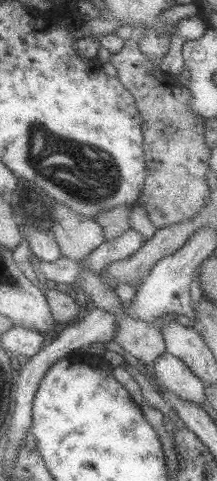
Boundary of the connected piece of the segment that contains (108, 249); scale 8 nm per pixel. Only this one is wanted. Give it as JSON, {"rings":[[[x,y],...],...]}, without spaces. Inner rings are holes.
{"rings":[[[131,229],[126,231],[120,238],[110,242],[104,242],[98,249],[92,251],[85,259],[85,267],[90,271],[101,273],[107,264],[136,253],[146,240],[142,238],[139,231]]]}

